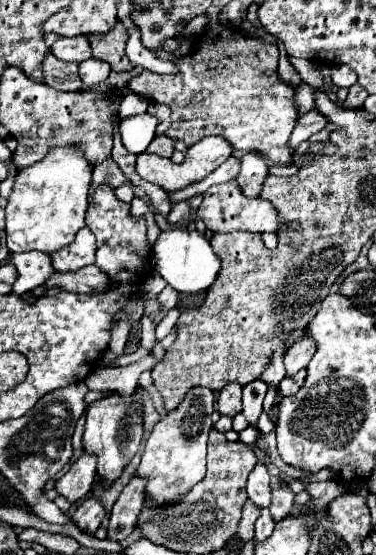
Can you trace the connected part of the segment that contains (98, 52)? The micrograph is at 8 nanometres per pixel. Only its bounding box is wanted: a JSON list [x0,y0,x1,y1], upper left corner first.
[87,20,133,72]

